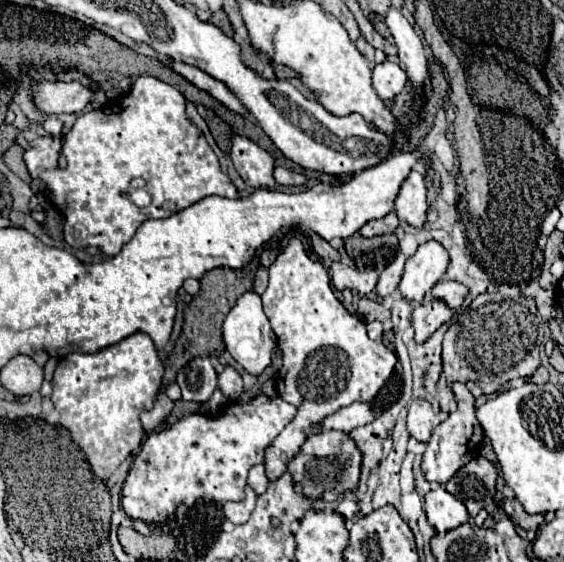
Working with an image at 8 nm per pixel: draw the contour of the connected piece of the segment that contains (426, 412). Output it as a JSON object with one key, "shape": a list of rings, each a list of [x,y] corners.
{"shape":[[[418,399],[408,409],[408,431],[412,437],[420,441],[428,441],[432,429],[438,425],[436,413],[432,411],[432,405],[424,399]]]}

